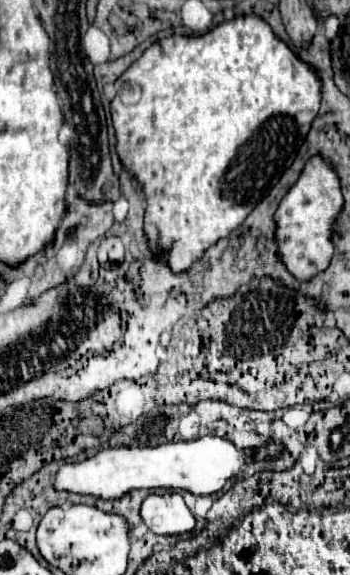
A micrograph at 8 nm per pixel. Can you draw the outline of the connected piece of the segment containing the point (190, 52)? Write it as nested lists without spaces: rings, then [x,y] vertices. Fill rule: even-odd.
[[[238,16],[228,22],[218,24],[208,34],[202,36],[168,36],[164,40],[154,42],[116,82],[116,96],[110,102],[112,126],[116,130],[116,152],[120,156],[122,166],[136,176],[142,192],[146,196],[146,218],[144,218],[144,234],[150,242],[154,232],[156,236],[156,252],[168,264],[174,274],[186,272],[194,262],[198,262],[204,252],[214,246],[218,240],[226,238],[234,232],[250,214],[250,210],[262,202],[272,186],[280,180],[284,170],[294,162],[312,120],[320,110],[320,78],[314,68],[304,64],[282,40],[278,40],[272,28],[258,16]]]

